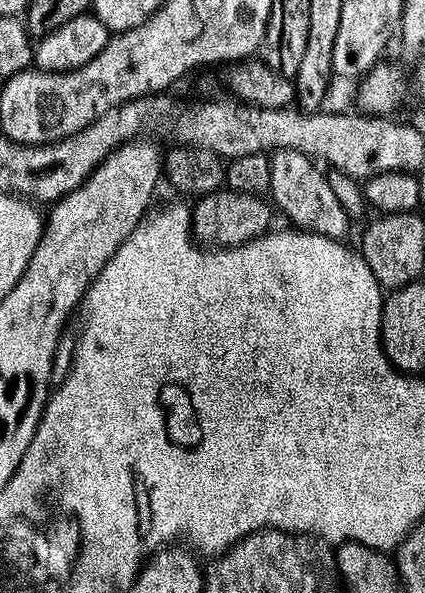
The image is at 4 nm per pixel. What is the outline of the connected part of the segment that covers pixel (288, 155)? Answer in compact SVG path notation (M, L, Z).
M282 149L269 156L272 169L271 200L289 218L294 227L312 232L314 235L326 236L338 244L354 247L360 237L354 233L353 220L350 219L342 204L333 194L330 183L319 162L292 149Z

